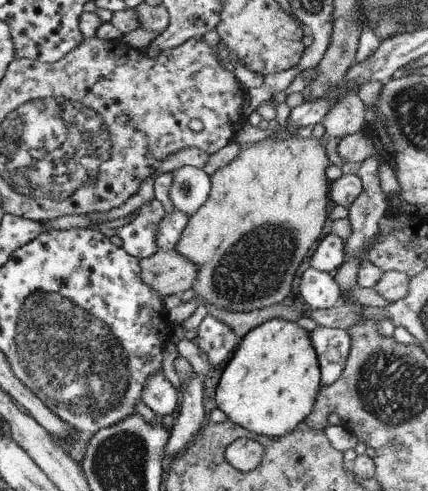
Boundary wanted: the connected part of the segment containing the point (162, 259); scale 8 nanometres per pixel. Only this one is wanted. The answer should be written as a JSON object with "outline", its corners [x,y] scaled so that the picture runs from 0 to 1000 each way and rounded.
{"outline":[[[367,511],[322,530],[329,572],[353,585],[371,609],[390,601],[421,601],[446,587],[460,544],[423,523],[414,511]]]}

